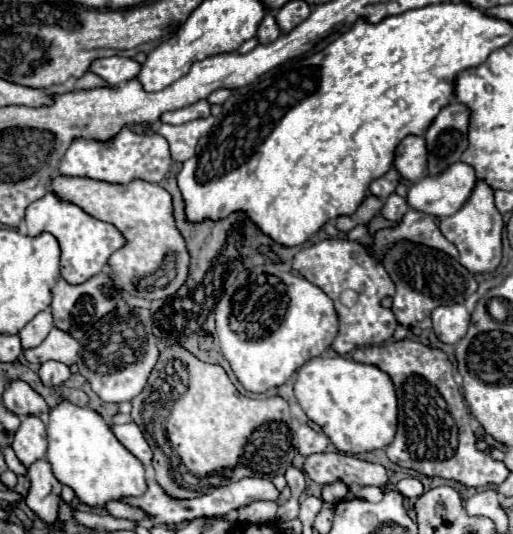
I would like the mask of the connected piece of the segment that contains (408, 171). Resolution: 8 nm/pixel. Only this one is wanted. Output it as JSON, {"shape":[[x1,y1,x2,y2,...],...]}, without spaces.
{"shape":[[407,135,397,147,393,165,399,169,405,181,419,181,419,177,423,177,427,169,425,139,421,135]]}

